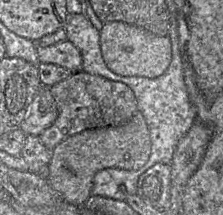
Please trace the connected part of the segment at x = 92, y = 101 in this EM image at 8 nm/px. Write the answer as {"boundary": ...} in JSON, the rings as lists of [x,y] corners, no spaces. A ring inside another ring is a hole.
{"boundary":[[[84,71],[73,72],[70,77],[50,86],[49,89],[56,102],[58,115],[54,123],[39,137],[51,152],[70,136],[87,129],[125,124],[138,111],[134,92],[125,83]]]}

